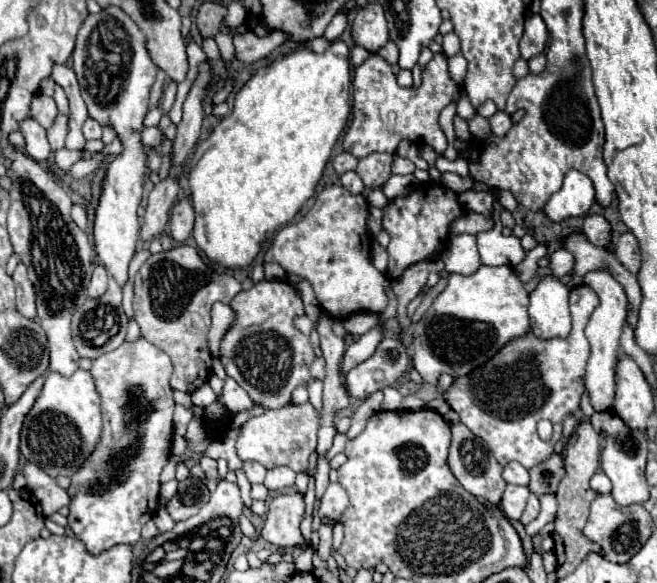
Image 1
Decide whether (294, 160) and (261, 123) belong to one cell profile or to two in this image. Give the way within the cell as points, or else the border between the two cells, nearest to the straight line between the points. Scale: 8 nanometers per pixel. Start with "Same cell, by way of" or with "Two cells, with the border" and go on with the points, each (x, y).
Same cell, by way of (283, 136)

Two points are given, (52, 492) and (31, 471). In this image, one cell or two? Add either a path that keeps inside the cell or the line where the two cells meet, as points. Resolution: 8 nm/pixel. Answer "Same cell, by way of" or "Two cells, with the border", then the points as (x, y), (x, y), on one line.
Same cell, by way of (45, 481)

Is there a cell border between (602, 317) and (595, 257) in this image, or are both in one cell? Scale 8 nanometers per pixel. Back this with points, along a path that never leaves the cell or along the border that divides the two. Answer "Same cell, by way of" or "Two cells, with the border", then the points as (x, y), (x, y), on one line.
Two cells, with the border (584, 283), (584, 275), (589, 272), (610, 272), (611, 276), (625, 289), (625, 294), (628, 298), (626, 322)

